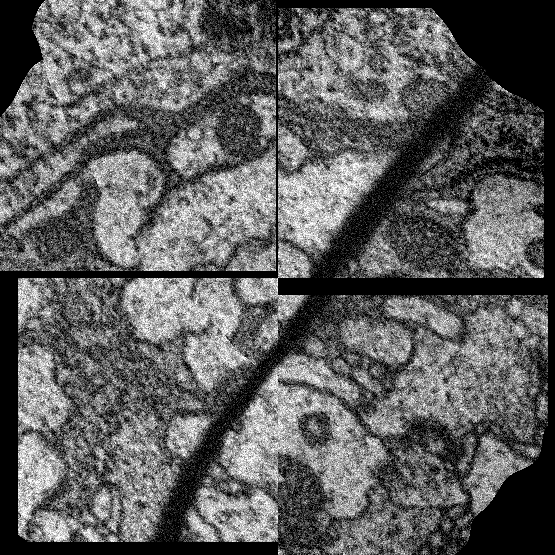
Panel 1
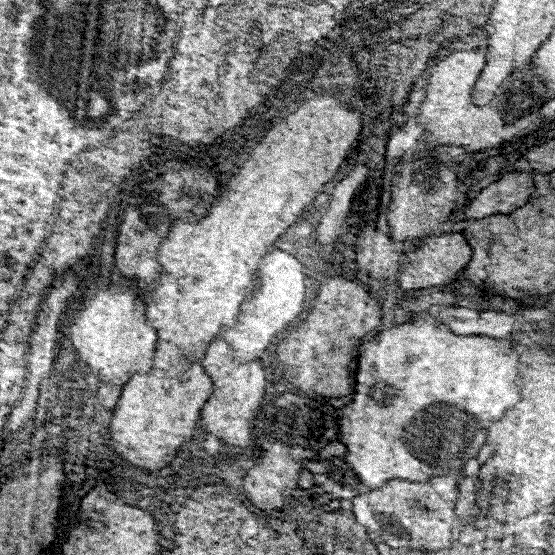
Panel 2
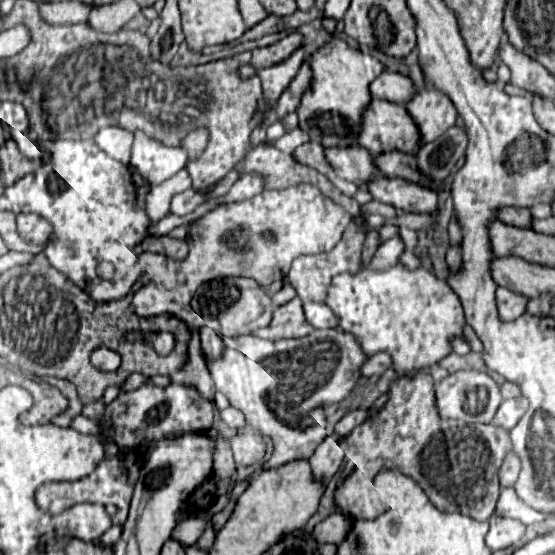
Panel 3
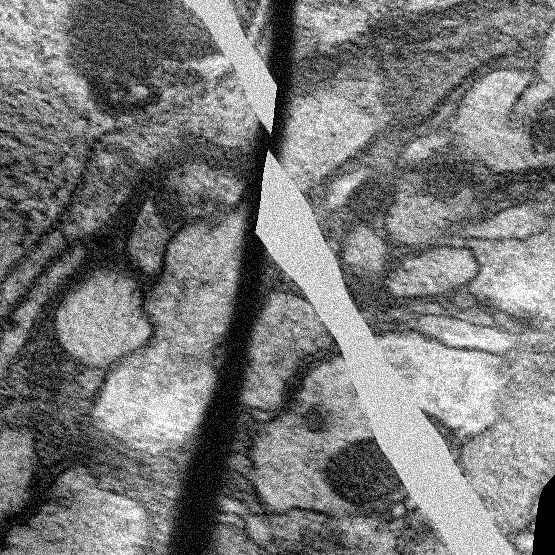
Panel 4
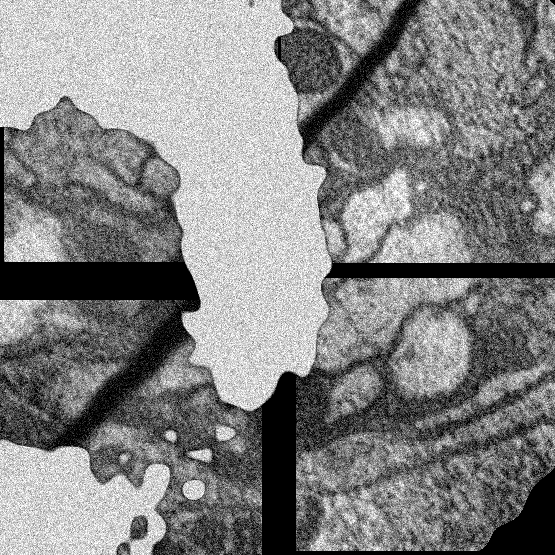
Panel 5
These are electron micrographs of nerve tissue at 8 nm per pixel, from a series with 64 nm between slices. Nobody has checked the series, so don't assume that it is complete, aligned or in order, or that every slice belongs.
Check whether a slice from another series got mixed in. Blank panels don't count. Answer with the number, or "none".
3

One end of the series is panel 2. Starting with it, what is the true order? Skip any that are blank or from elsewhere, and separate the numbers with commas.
2, 4, 5, 1

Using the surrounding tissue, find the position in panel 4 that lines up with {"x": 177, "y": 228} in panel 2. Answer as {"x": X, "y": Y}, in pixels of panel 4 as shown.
{"x": 187, "y": 231}

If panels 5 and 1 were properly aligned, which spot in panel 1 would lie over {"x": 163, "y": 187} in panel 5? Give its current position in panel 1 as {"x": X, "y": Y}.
{"x": 391, "y": 333}

